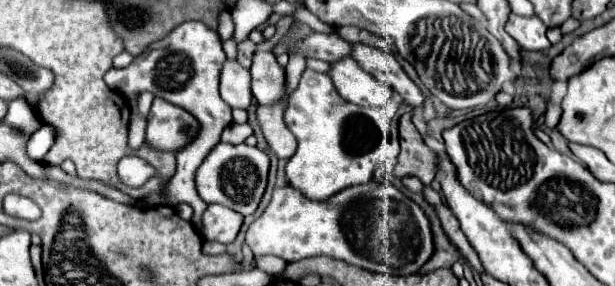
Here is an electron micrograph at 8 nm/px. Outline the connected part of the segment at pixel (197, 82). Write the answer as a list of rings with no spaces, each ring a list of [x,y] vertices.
[[[184,22],[178,28],[174,28],[166,38],[162,38],[160,42],[152,44],[146,52],[136,56],[130,66],[110,68],[104,76],[110,88],[124,92],[128,98],[142,92],[152,92],[154,96],[182,106],[200,122],[200,136],[176,152],[178,168],[172,176],[172,182],[168,184],[168,192],[174,204],[188,202],[194,208],[193,221],[201,221],[204,210],[208,208],[208,204],[198,198],[198,192],[194,188],[194,172],[208,156],[208,152],[220,142],[222,130],[232,124],[232,108],[220,98],[218,92],[220,74],[216,72],[216,68],[222,68],[224,60],[226,54],[222,50],[222,42],[216,30],[210,30],[202,22]]]

